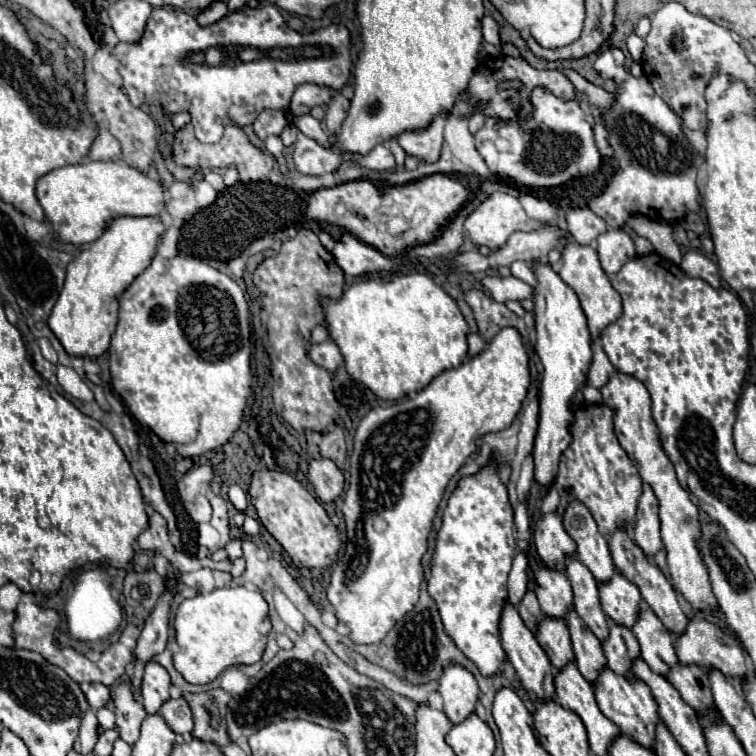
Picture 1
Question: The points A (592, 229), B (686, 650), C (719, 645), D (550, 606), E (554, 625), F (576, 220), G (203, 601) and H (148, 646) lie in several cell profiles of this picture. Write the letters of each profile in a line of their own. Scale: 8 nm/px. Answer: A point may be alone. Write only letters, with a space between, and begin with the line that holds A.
A F
B C
D
E
G
H

